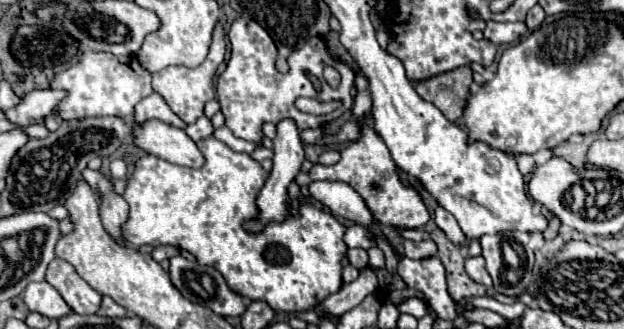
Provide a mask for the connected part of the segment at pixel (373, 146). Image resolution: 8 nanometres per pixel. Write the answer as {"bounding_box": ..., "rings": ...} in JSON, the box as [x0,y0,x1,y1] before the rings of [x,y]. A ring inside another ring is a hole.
{"bounding_box":[296,125,430,229],"rings":[[[364,125],[360,139],[350,143],[342,151],[342,159],[336,165],[326,167],[326,165],[316,163],[308,173],[300,173],[296,177],[296,181],[300,185],[308,185],[308,183],[320,181],[320,179],[348,183],[352,189],[356,189],[360,193],[360,197],[368,205],[372,217],[382,225],[400,227],[400,229],[420,229],[420,227],[426,225],[426,221],[430,217],[426,205],[422,203],[422,199],[418,195],[418,191],[412,185],[402,183],[398,167],[392,161],[388,147],[384,145],[384,141],[380,141],[380,135],[370,125]]]}

